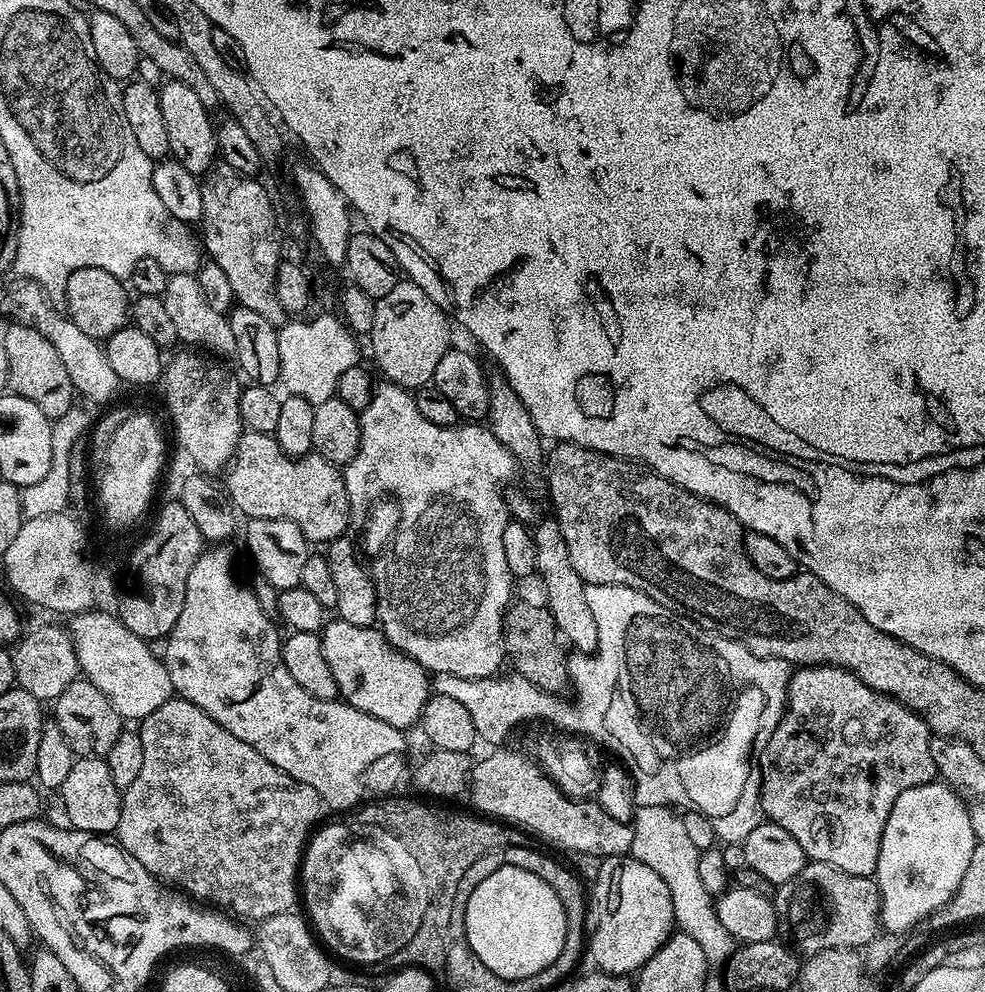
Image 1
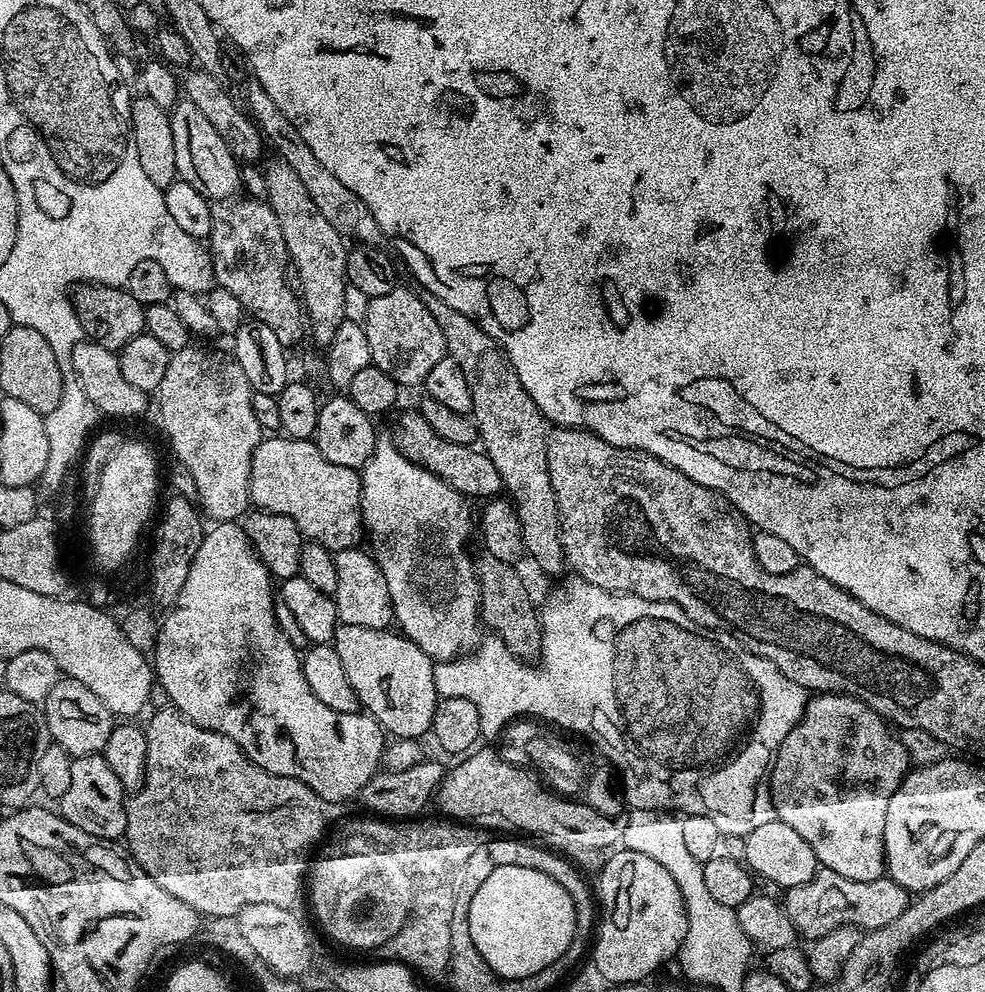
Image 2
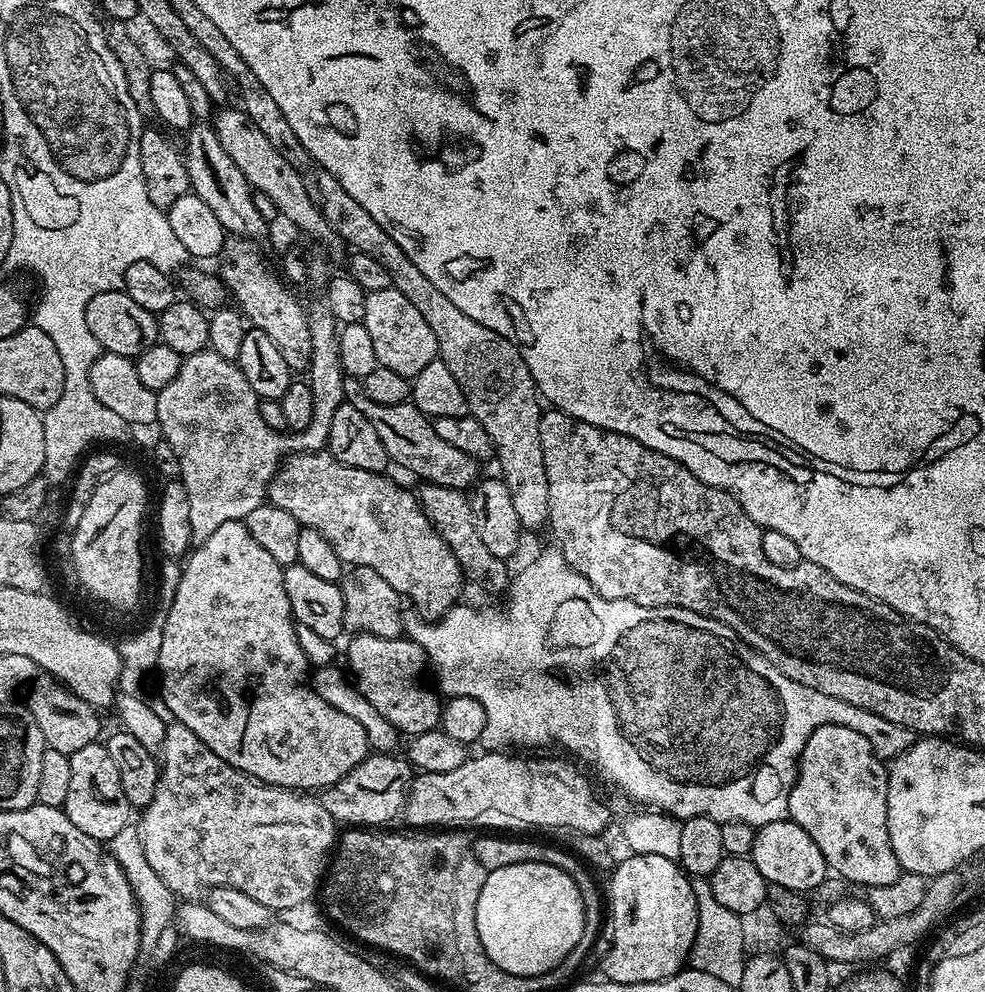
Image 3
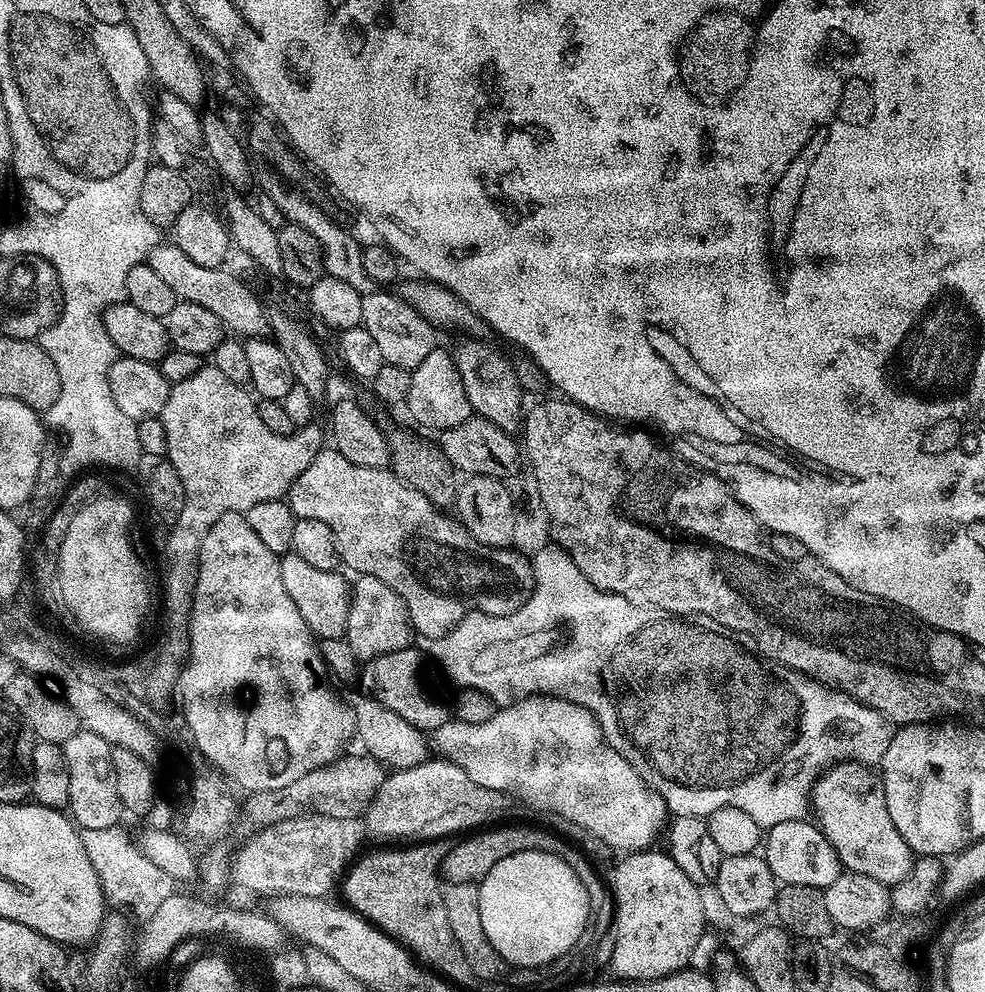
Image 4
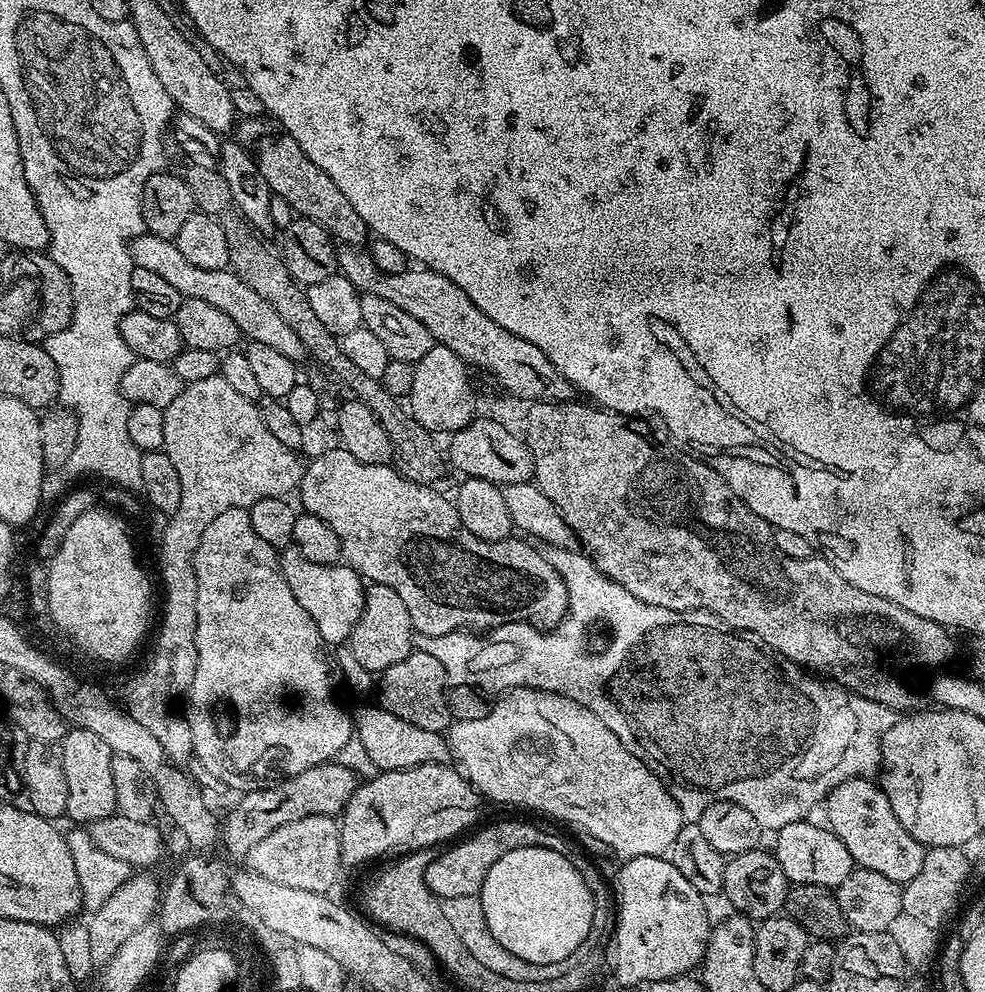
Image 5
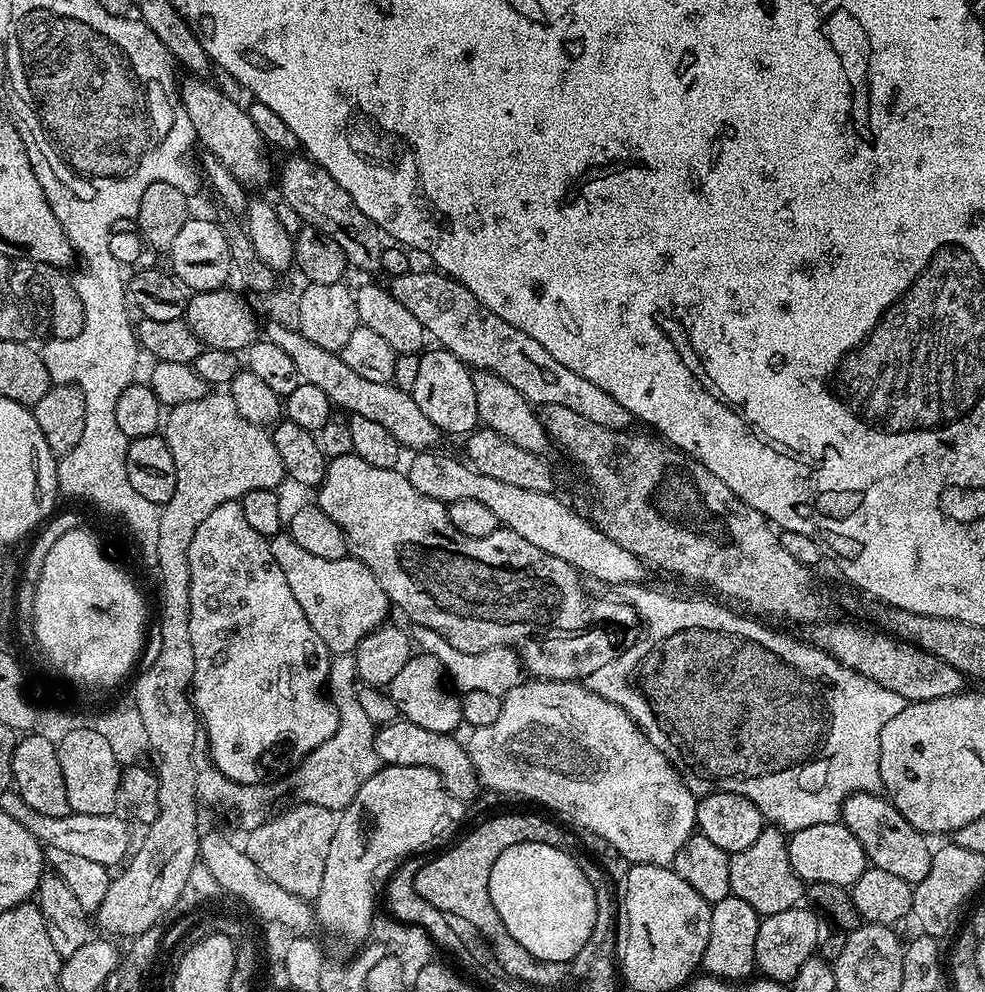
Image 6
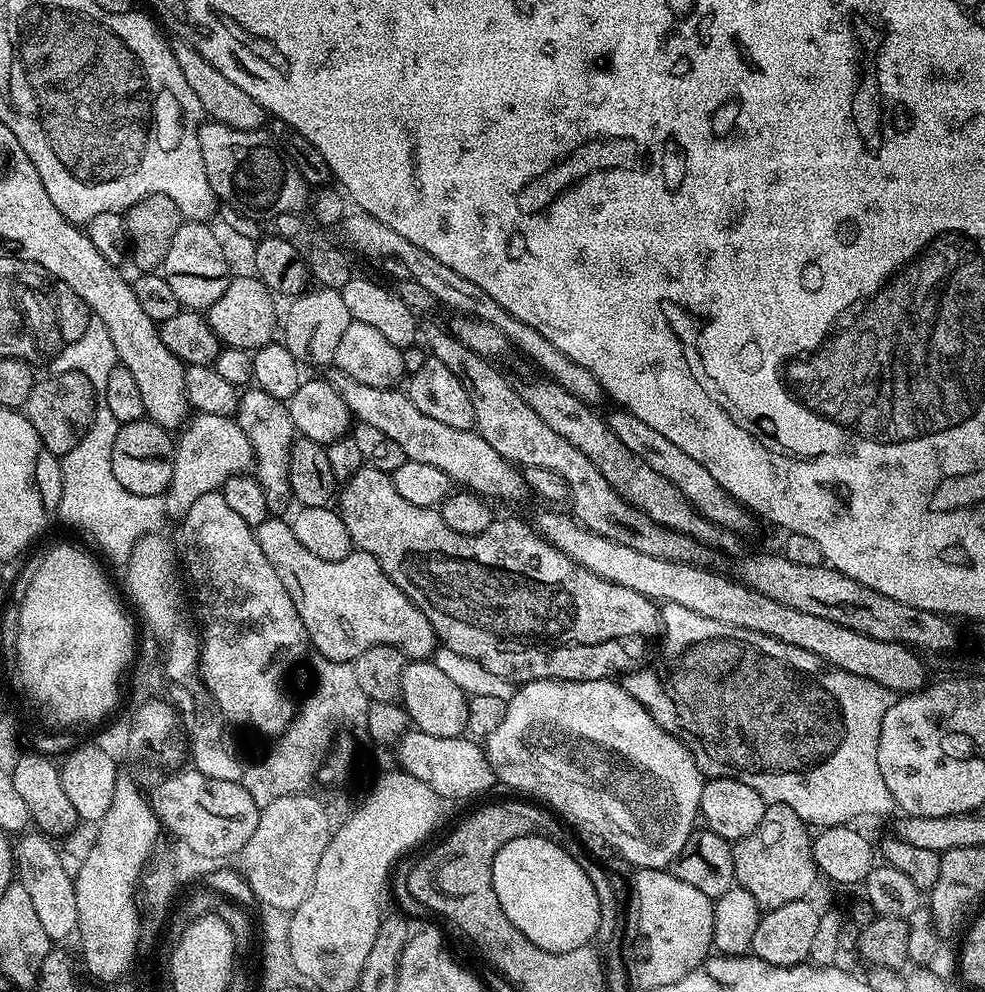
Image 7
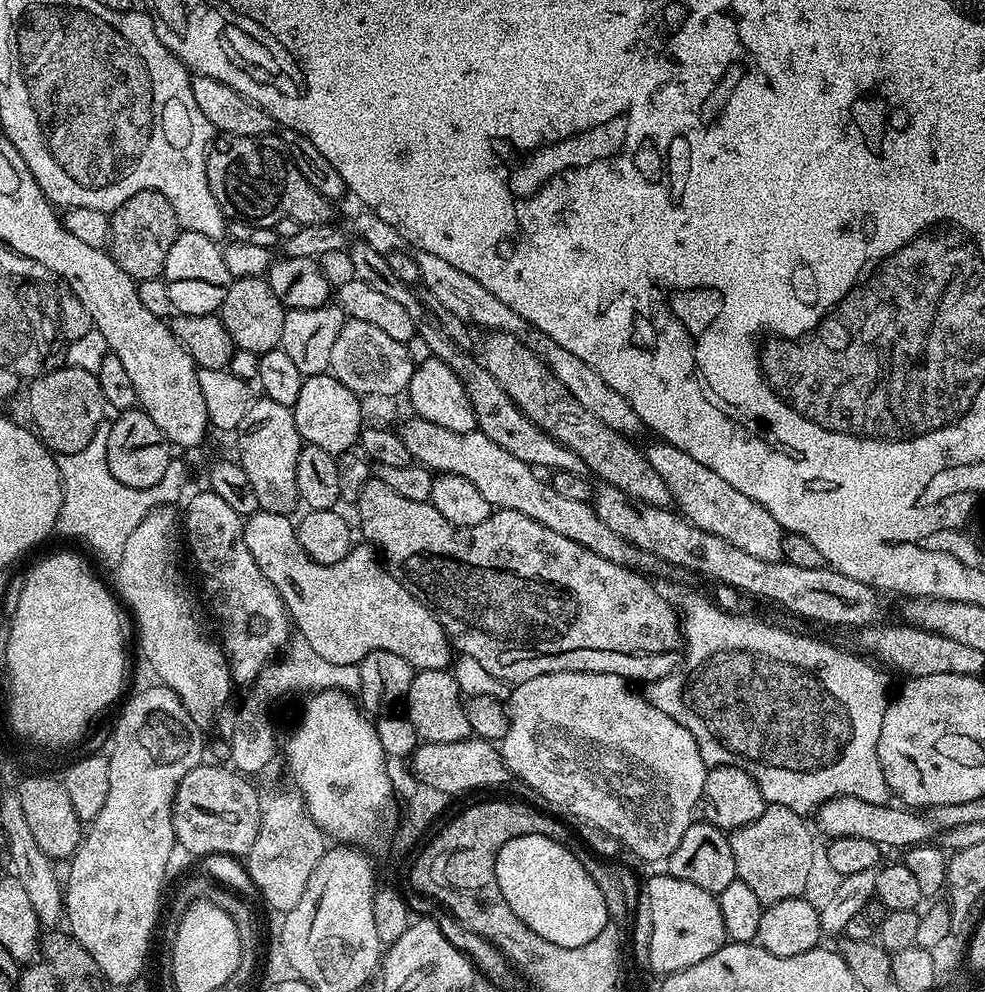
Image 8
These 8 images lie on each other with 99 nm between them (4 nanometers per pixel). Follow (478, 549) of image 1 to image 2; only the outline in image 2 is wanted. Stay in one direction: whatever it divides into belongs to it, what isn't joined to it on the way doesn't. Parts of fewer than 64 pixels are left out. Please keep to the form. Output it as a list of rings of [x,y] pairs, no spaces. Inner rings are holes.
[[[388,438],[377,439],[374,454],[359,474],[360,518],[362,524],[372,524],[380,532],[380,549],[374,555],[390,590],[395,627],[434,662],[471,653],[482,639],[480,583],[473,553],[468,553],[468,539],[474,536],[473,501],[423,465],[408,460]]]

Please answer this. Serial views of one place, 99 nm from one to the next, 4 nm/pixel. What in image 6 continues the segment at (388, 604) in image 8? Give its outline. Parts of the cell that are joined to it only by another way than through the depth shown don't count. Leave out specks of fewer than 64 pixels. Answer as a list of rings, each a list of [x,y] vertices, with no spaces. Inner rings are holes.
[[[287,534],[271,537],[270,543],[274,562],[282,566],[282,574],[286,574],[286,582],[298,606],[302,606],[302,614],[314,626],[318,638],[326,642],[329,653],[355,653],[362,638],[389,619],[388,595],[361,560],[314,558],[314,554],[302,550]]]

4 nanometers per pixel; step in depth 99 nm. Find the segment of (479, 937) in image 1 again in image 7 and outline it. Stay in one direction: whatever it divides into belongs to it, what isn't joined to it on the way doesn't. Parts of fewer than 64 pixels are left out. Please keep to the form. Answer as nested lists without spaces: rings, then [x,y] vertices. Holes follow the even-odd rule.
[[[527,836],[514,838],[514,842],[506,842],[502,850],[498,850],[496,864],[492,867],[492,885],[500,893],[500,909],[506,914],[534,946],[547,952],[569,952],[585,947],[595,937],[598,930],[599,906],[598,894],[594,894],[594,886],[590,878],[586,878],[586,870],[582,870],[579,859],[564,849],[563,843],[548,839],[545,836]]]

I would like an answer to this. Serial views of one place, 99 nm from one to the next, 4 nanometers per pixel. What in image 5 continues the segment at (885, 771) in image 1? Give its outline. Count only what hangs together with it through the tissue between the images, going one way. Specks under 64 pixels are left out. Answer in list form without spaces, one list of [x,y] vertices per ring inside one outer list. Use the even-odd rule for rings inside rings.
[[[855,776],[839,784],[826,801],[828,807],[827,827],[838,838],[842,838],[842,846],[850,850],[850,858],[857,868],[875,870],[898,882],[901,886],[915,878],[918,870],[922,870],[922,858],[926,851],[898,822],[898,814],[894,814],[894,806],[890,806],[890,798],[886,798],[883,787],[875,779]]]

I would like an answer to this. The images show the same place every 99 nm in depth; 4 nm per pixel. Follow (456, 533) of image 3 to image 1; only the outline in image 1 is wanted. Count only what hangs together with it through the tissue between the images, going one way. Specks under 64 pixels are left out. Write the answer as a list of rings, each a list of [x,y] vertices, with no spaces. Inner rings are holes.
[[[513,603],[508,611],[504,613],[504,651],[507,659],[512,660],[515,675],[529,680],[534,686],[538,686],[543,692],[553,694],[563,693],[563,688],[569,687],[568,679],[568,658],[569,653],[564,652],[565,645],[556,630],[554,618],[548,613],[547,607],[536,604]]]

